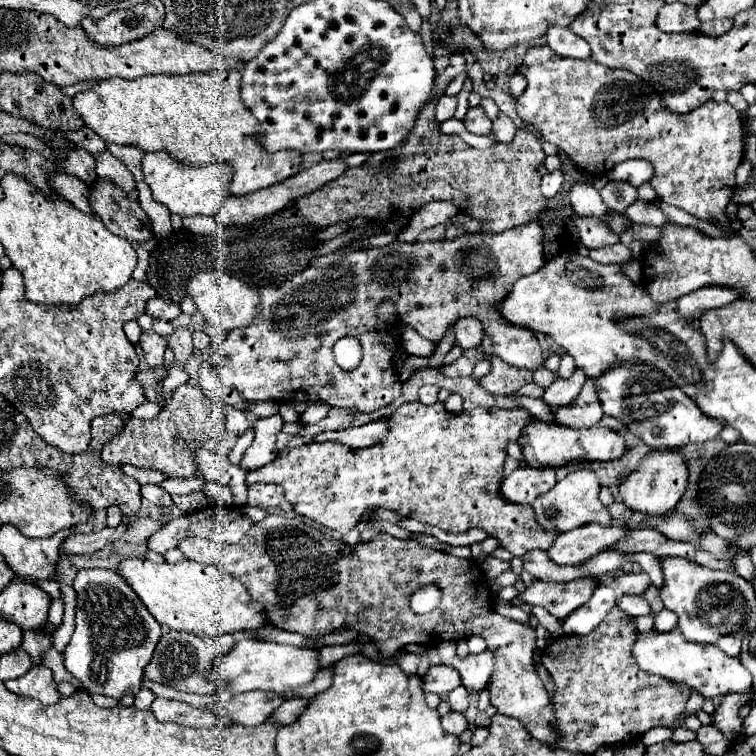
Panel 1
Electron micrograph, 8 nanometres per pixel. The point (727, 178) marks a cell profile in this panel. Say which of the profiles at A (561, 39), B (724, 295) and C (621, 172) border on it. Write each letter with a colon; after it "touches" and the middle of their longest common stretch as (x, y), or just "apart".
A: touches (565, 56)
B: apart
C: touches (632, 159)

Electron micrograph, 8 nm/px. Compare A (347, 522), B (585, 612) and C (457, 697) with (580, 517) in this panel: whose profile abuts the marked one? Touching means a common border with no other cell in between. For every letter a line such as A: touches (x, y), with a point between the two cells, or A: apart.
A: touches (539, 522)
B: apart
C: apart

